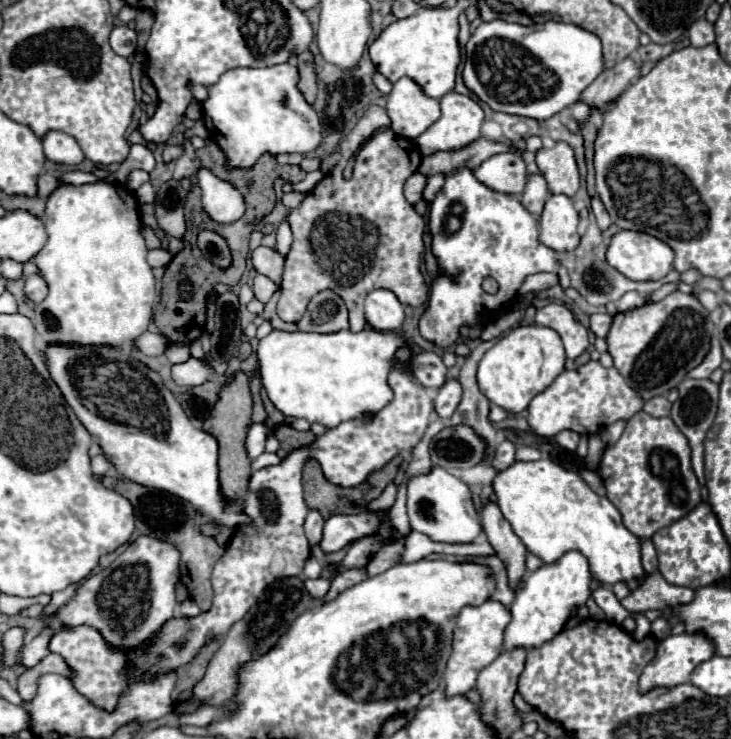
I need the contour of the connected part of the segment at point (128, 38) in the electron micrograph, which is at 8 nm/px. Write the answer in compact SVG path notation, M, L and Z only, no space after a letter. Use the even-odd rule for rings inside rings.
M117 26L117 28L113 28L113 32L109 36L109 44L115 54L131 56L137 46L137 34L135 34L135 30L131 30L127 26Z

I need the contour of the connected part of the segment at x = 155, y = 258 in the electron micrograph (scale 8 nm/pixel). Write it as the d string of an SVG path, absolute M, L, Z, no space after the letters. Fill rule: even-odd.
M149 250L149 254L147 254L147 262L153 266L153 268L163 268L163 266L167 266L169 264L169 260L171 260L171 252L169 250Z

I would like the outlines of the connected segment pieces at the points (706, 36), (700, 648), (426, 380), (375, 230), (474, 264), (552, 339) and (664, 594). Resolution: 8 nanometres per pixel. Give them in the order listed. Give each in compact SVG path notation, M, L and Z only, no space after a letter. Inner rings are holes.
M705 18L695 20L689 28L689 40L693 46L705 46L711 44L715 40L715 32L713 32L713 24L707 22Z
M703 630L683 632L683 634L677 634L677 636L667 636L663 642L659 642L655 658L645 666L645 670L639 678L639 688L641 688L641 692L647 692L649 688L655 688L655 686L671 688L671 686L677 686L677 684L685 684L685 682L689 682L689 676L691 676L693 668L699 662L709 660L713 654L715 654L713 642Z
M419 352L413 360L413 374L425 388L441 388L445 384L447 368L435 352Z
M393 130L377 132L377 134L375 134L373 138L369 138L369 140L361 146L361 150L357 152L357 156L355 156L355 166L353 166L353 176L351 176L349 180L343 178L343 162L339 162L339 164L305 196L305 200L303 200L297 208L293 208L293 210L289 212L289 218L287 218L287 220L289 220L289 226L291 226L291 230L293 230L293 244L291 244L289 254L285 256L283 290L281 290L281 298L279 298L279 302L277 302L277 314L279 314L281 320L285 320L285 322L299 322L299 320L303 318L303 314L305 314L305 308L307 308L309 300L311 300L317 292L323 292L325 288L327 288L327 290L333 290L339 298L343 298L343 302L345 302L345 306L347 306L347 310L349 310L349 330L351 330L351 332L361 332L361 330L365 328L363 302L365 302L365 296L367 296L369 292L377 290L377 288L391 290L391 292L399 298L399 302L401 302L401 304L407 304L407 306L421 306L421 304L427 300L429 288L427 288L427 284L425 284L425 280L423 280L423 276L421 276L421 272L419 272L419 262L421 262L421 252L423 252L425 220L415 212L415 208L413 208L413 206L405 200L405 196L403 196L403 184L405 184L405 180L407 180L411 174L417 172L419 164L421 164L421 154L417 152L417 144L413 144L411 140L405 140L405 138L397 136Z
M469 168L445 178L443 190L429 204L429 232L439 274L433 278L429 304L419 320L419 332L437 348L453 346L463 326L477 326L481 322L483 310L509 306L527 276L555 272L559 266L557 254L537 238L535 216L515 196L485 188ZM487 276L499 282L497 294L487 294L481 288Z
M517 326L503 336L479 362L477 384L491 404L501 406L509 414L521 414L529 402L541 394L565 370L563 342L551 328Z
M643 562L643 568L647 572L647 580L637 590L633 590L627 598L621 600L621 604L629 612L665 610L679 604L687 604L695 598L695 590L667 584L659 574L655 562Z

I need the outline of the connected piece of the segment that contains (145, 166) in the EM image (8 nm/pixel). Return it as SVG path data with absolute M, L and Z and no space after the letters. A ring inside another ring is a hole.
M133 144L131 146L131 154L129 158L123 162L123 168L127 172L135 170L135 168L141 168L145 172L151 172L155 168L155 158L153 158L153 152L147 148L147 146L141 146L141 144Z

